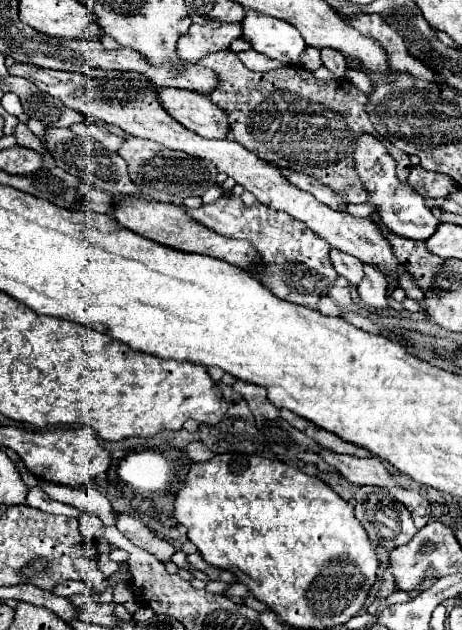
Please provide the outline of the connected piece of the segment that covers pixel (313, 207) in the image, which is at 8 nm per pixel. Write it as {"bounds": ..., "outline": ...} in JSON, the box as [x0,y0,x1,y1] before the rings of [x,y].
{"bounds":[17,65,405,287],"outline":[[[19,65],[17,75],[25,77],[25,79],[31,79],[33,83],[37,83],[37,87],[41,91],[61,99],[67,107],[71,107],[71,109],[87,115],[87,117],[95,117],[97,121],[121,127],[127,135],[141,137],[141,139],[151,139],[155,143],[161,143],[167,149],[177,149],[177,151],[183,151],[187,155],[211,161],[217,167],[217,171],[233,177],[239,185],[243,185],[247,191],[251,191],[257,197],[259,203],[263,203],[267,207],[273,207],[273,209],[279,209],[279,211],[285,211],[291,217],[295,217],[297,221],[303,221],[313,233],[323,237],[333,249],[349,253],[349,255],[357,257],[361,263],[375,267],[377,271],[381,271],[387,277],[387,281],[393,287],[399,287],[401,269],[405,269],[405,267],[395,257],[391,243],[387,241],[387,237],[383,235],[379,225],[373,223],[373,219],[353,217],[345,211],[335,211],[335,209],[327,207],[325,203],[317,201],[307,191],[291,185],[279,173],[279,167],[275,167],[271,163],[265,163],[263,159],[259,159],[251,151],[245,151],[245,147],[241,147],[241,143],[237,143],[237,141],[231,141],[231,139],[203,139],[197,133],[189,131],[187,127],[183,127],[179,121],[175,121],[167,113],[167,109],[159,101],[159,87],[153,85],[145,75],[139,75],[137,71],[97,69],[97,89],[95,91],[89,89],[89,79],[83,73],[67,73],[67,71],[41,69],[41,67],[35,67],[35,65]]]}

